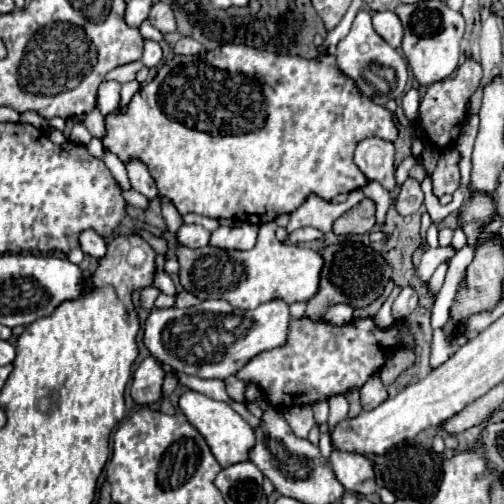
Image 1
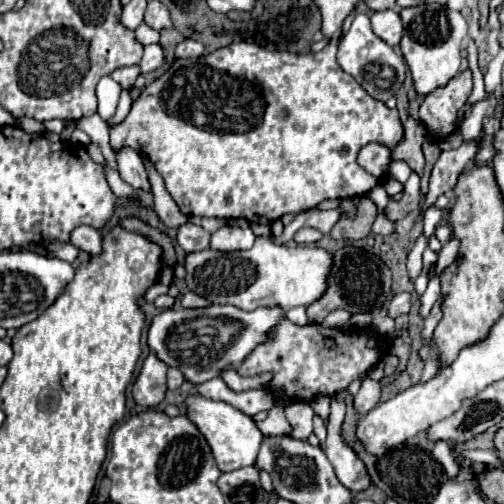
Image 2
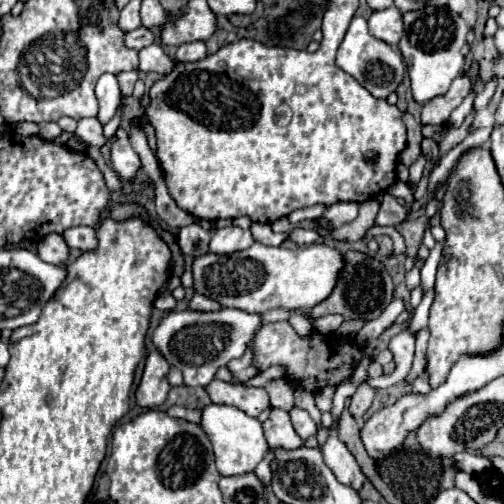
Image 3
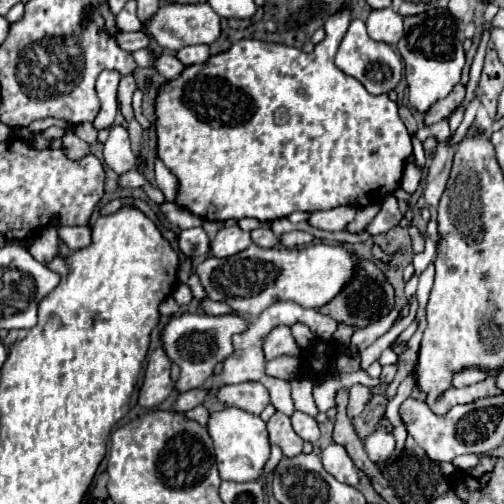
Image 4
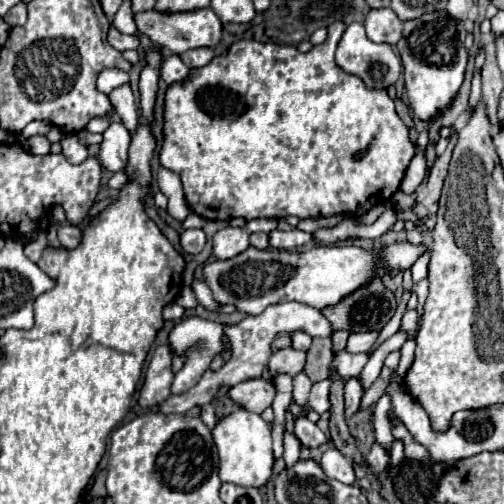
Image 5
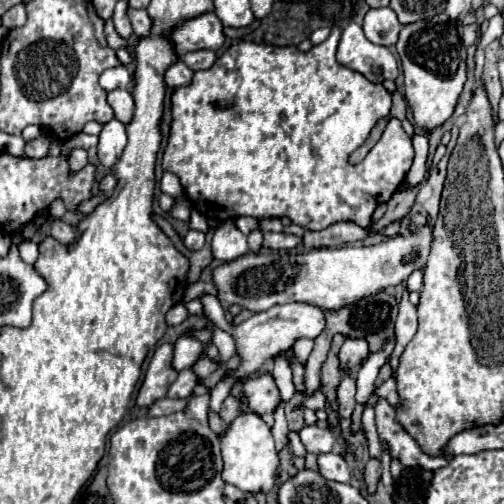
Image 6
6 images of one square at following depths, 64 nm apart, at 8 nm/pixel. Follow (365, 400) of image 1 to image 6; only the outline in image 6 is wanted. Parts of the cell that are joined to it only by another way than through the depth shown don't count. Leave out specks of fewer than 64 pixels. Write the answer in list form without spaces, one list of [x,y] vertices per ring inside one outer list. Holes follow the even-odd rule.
[[[344,376],[340,386],[338,386],[338,400],[340,400],[340,416],[342,418],[350,418],[352,410],[356,406],[356,378],[352,376]]]

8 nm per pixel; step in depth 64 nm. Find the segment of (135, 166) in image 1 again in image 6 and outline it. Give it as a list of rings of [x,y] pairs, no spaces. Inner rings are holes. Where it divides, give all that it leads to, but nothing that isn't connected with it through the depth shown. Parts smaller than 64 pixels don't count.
[[[110,120],[104,124],[98,142],[98,160],[106,168],[114,168],[126,148],[126,128],[120,120]]]

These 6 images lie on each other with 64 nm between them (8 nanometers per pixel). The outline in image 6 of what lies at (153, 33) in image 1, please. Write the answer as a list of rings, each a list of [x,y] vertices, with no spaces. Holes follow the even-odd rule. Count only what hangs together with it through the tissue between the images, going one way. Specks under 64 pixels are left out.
[[[108,20],[108,22],[106,22],[106,30],[104,30],[104,34],[106,34],[106,40],[108,40],[108,46],[110,46],[110,48],[118,50],[118,48],[128,46],[128,40],[124,40],[124,38],[116,32],[116,28],[114,28],[112,20]]]

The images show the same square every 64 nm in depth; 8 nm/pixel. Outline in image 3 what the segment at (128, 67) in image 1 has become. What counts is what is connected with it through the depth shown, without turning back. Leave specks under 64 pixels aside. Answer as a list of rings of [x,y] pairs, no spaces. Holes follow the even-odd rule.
[[[130,70],[130,72],[118,72],[116,74],[118,82],[120,82],[120,90],[122,90],[122,96],[130,96],[132,94],[132,88],[138,80],[138,70]]]

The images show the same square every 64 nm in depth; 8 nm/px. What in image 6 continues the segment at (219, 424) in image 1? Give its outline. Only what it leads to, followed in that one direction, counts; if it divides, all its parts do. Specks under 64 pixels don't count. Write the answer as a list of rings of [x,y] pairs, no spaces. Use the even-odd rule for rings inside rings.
[[[242,412],[228,424],[226,432],[218,436],[222,446],[222,480],[228,484],[234,484],[236,488],[244,492],[270,492],[270,488],[276,484],[276,476],[280,470],[278,454],[274,448],[274,438],[270,434],[270,426],[254,412]]]

